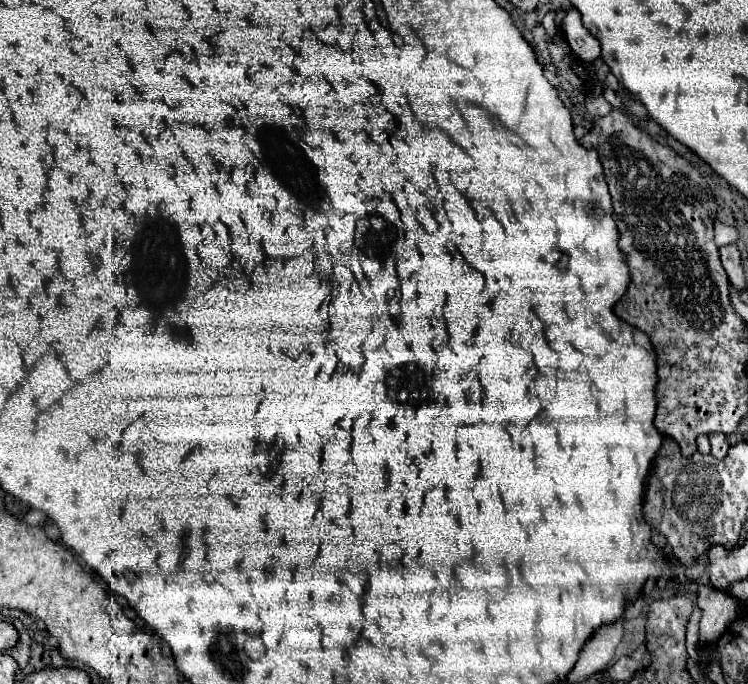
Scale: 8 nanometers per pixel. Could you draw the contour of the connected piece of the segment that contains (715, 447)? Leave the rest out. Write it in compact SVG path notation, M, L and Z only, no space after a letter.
M710 433L708 437L710 437L710 443L712 443L712 455L716 459L724 459L728 449L730 449L730 445L726 441L726 435L722 435L722 433Z

